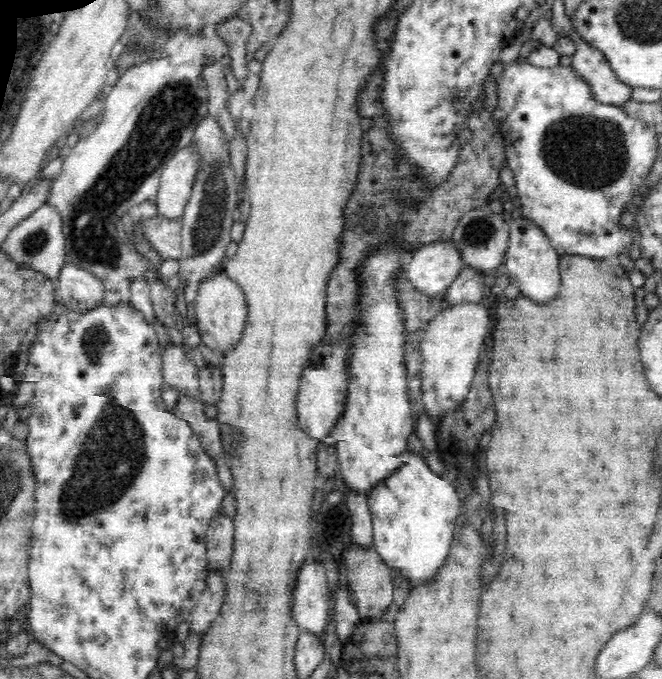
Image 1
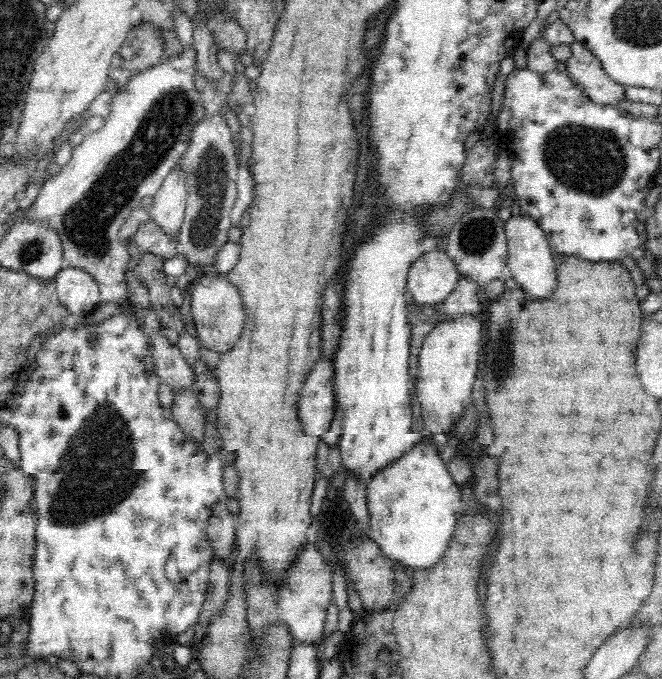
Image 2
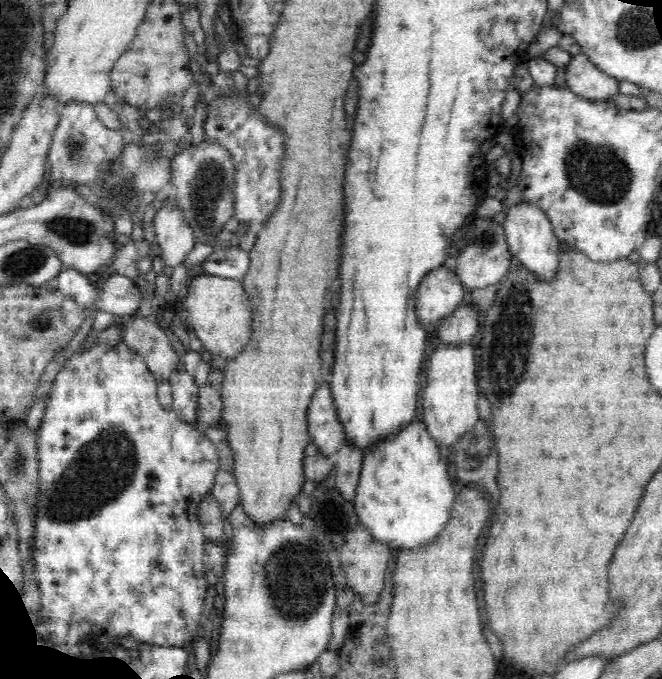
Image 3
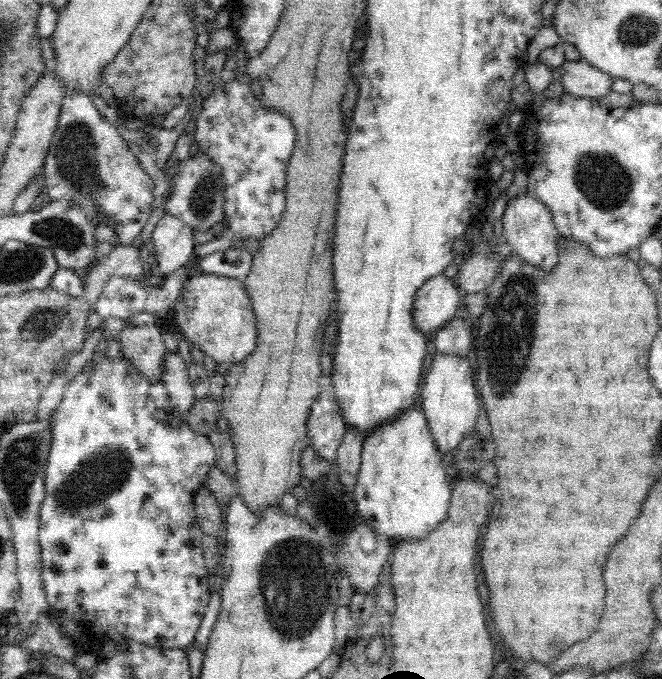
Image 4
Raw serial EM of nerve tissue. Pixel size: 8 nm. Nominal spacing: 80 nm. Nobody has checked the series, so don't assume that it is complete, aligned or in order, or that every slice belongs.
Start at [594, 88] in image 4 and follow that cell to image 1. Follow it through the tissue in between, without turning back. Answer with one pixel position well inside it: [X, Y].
[591, 63]

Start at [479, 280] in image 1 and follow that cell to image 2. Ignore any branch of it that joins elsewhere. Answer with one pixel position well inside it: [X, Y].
[467, 300]

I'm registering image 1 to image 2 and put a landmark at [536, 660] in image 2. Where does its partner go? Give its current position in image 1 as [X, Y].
[535, 662]

